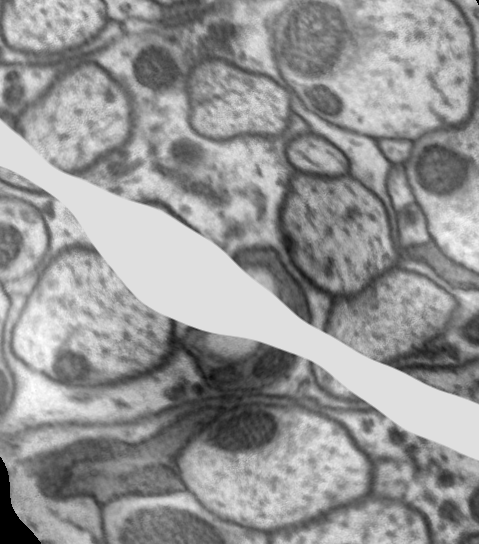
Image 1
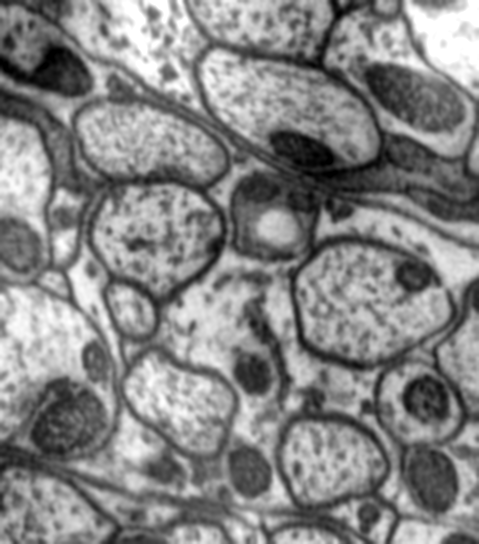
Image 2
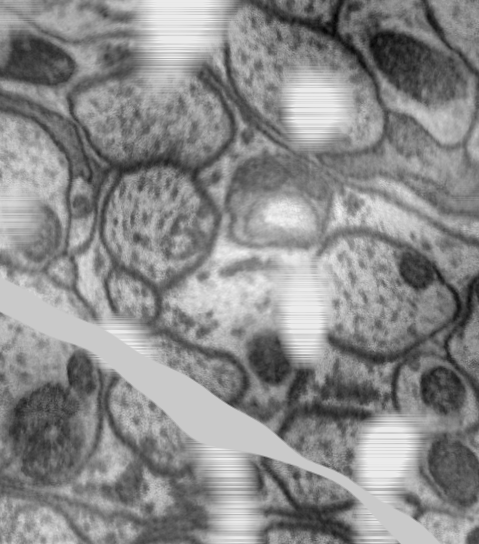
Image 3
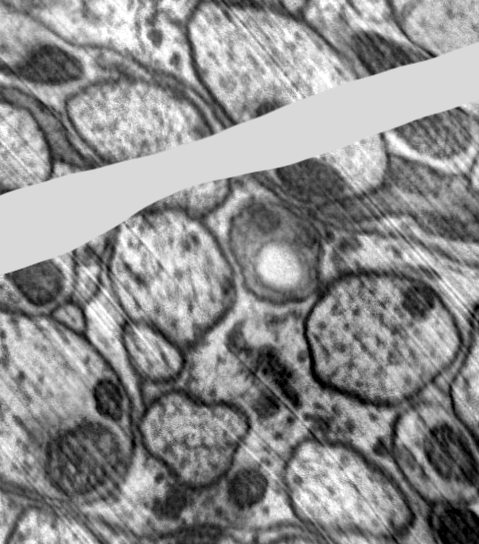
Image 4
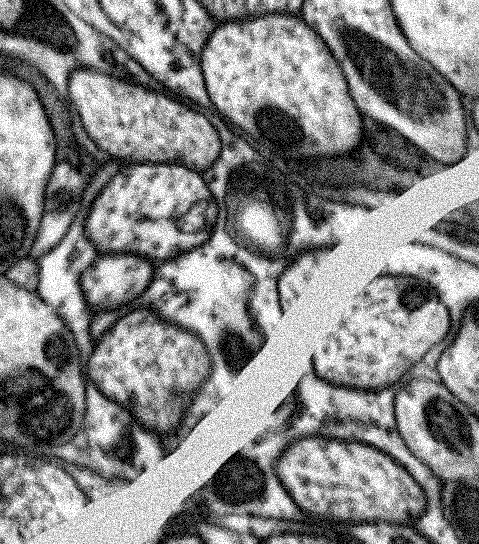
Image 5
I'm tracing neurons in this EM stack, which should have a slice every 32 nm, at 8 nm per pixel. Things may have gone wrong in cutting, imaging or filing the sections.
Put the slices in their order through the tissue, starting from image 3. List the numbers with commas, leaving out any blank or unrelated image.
3, 5, 2, 1, 4

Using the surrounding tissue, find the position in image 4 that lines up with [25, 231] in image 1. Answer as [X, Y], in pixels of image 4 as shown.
[418, 444]

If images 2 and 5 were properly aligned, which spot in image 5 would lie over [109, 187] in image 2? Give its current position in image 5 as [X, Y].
[116, 169]

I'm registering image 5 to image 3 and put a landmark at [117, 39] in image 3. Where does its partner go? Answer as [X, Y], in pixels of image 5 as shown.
[110, 41]

